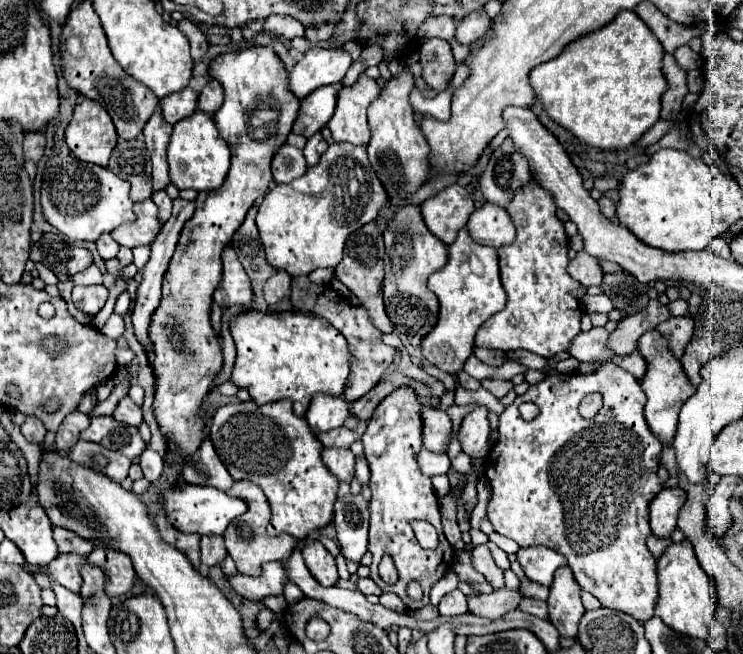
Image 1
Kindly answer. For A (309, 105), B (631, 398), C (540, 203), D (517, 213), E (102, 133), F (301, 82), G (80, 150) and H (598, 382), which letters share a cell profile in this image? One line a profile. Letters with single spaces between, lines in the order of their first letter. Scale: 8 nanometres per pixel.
A
B H
C D
E G
F

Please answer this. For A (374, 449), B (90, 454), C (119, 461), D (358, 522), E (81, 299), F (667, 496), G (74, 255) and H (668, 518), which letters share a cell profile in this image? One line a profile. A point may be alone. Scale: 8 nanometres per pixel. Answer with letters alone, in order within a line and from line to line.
A
B C
D
E
F H
G

